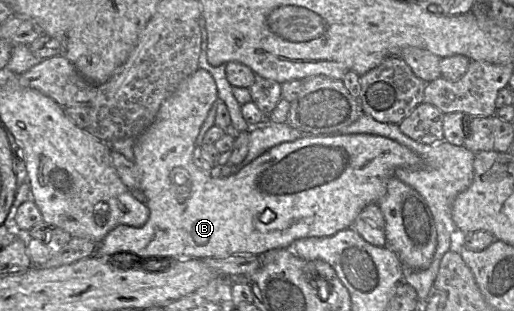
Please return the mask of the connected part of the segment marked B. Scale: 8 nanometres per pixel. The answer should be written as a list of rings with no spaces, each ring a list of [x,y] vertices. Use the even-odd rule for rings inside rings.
[[[199,68],[192,75],[181,82],[178,88],[161,104],[155,120],[134,142],[134,162],[138,166],[141,174],[139,189],[145,194],[146,205],[150,215],[147,222],[141,227],[128,225],[118,225],[112,229],[105,238],[98,244],[96,254],[103,257],[112,255],[124,255],[128,258],[152,258],[156,260],[180,260],[225,258],[236,254],[261,255],[273,249],[287,249],[299,239],[311,237],[329,237],[337,232],[350,228],[359,213],[369,204],[378,203],[387,191],[387,184],[397,168],[408,167],[418,168],[422,166],[420,157],[398,142],[386,137],[370,134],[346,134],[346,135],[309,135],[303,136],[295,141],[278,144],[252,162],[244,166],[239,172],[229,177],[215,177],[197,167],[193,161],[193,154],[196,147],[196,139],[200,129],[205,122],[212,105],[218,99],[218,91],[214,78],[205,69]]]

